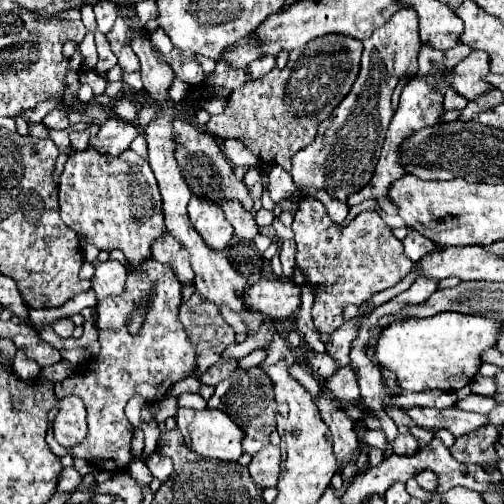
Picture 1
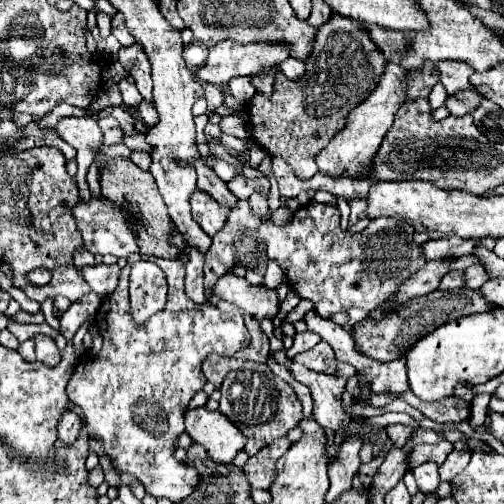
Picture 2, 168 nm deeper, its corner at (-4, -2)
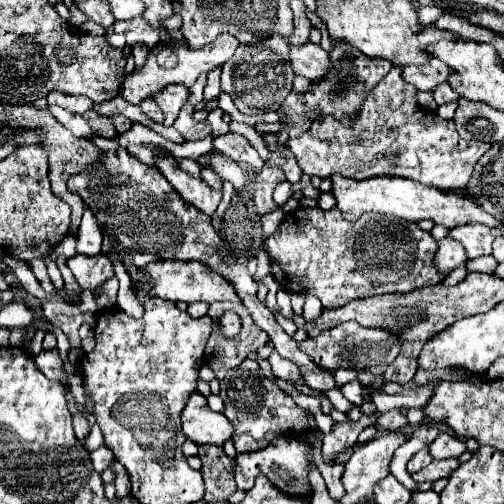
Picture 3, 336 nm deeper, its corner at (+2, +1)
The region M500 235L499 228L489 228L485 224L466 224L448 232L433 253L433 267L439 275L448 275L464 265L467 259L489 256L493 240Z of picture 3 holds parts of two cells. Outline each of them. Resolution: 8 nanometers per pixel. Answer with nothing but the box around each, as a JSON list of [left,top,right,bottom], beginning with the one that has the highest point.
[[447,224,500,259],[432,237,466,275]]

